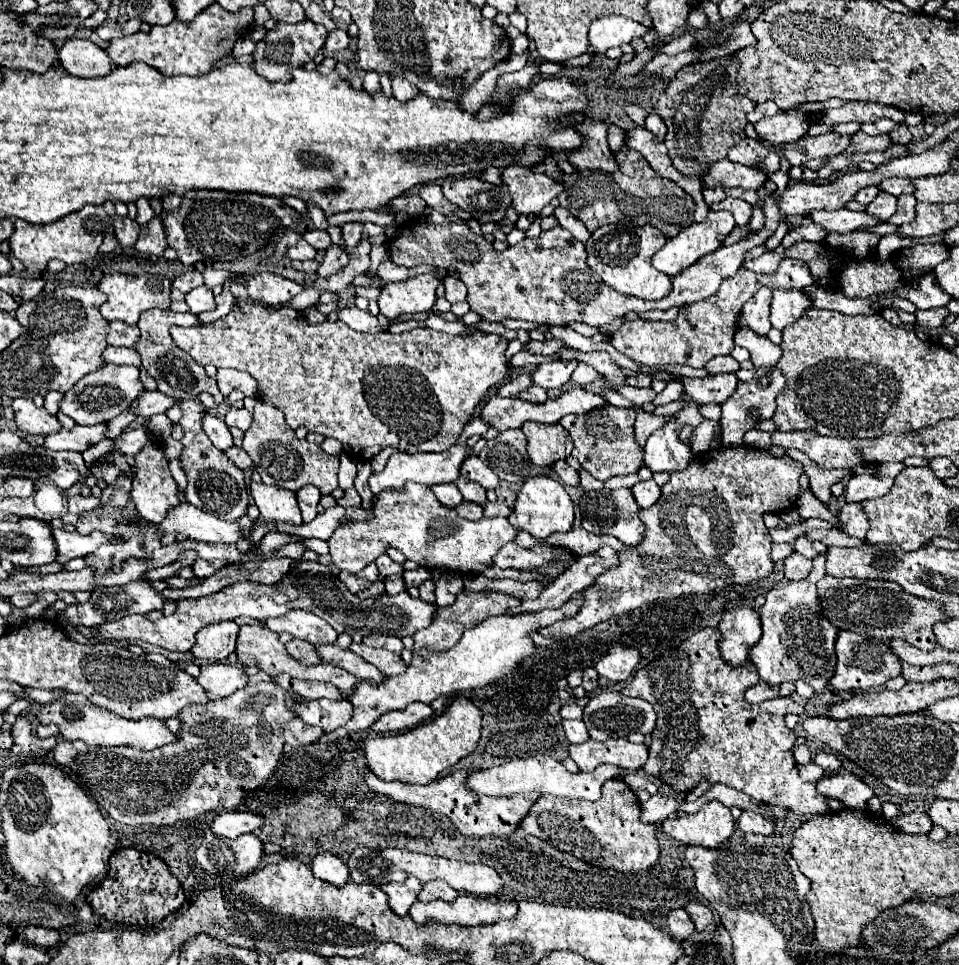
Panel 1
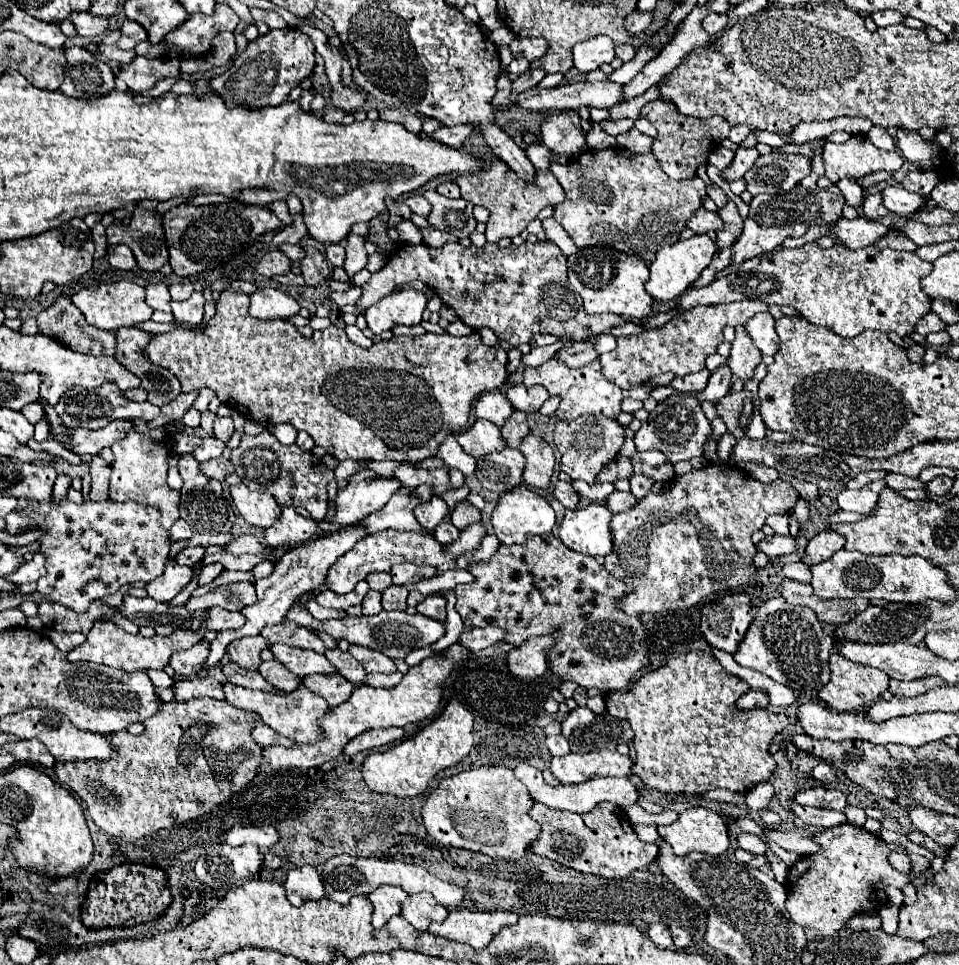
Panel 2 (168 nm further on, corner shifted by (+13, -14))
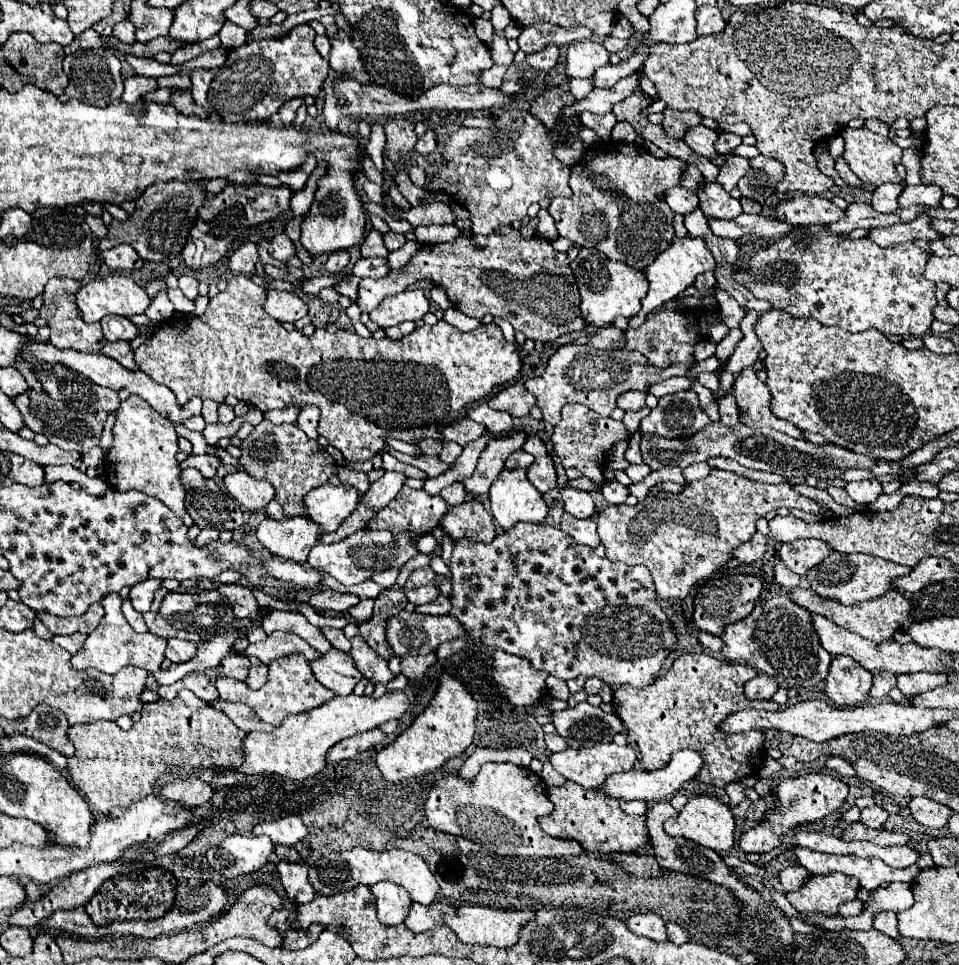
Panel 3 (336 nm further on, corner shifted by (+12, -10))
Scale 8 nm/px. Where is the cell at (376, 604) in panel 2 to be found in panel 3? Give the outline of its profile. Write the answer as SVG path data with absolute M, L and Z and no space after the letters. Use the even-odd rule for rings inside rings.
M366 598L366 600L360 600L356 606L352 606L348 612L356 620L370 620L372 608L374 608L374 600L372 598Z

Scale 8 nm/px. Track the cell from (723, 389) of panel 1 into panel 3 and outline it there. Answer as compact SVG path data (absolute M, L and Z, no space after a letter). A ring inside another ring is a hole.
M734 328L734 330L730 330L730 334L728 334L724 340L718 342L718 350L716 350L716 358L718 358L718 362L720 362L720 368L716 370L718 376L720 376L720 370L724 370L728 358L732 356L732 352L734 352L734 348L736 348L736 344L738 344L740 340L742 340L742 332L740 332L740 328Z

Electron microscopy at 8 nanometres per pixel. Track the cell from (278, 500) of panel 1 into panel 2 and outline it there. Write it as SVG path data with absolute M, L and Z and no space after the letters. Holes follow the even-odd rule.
M245 484L231 486L231 498L241 512L241 516L257 526L257 528L269 528L281 514L281 506L275 502L271 494L261 490L249 490Z

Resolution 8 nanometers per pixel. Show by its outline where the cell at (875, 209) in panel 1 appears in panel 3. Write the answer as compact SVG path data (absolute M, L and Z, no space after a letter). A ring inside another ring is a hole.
M882 184L878 186L874 192L872 192L872 208L876 212L884 212L884 214L890 214L898 208L898 194L902 192L902 186L900 184Z

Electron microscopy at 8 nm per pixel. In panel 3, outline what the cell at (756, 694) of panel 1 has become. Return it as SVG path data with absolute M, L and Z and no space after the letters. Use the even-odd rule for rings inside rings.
M758 674L756 678L752 678L752 682L744 684L744 696L748 700L770 700L776 694L776 690L776 682L764 674Z

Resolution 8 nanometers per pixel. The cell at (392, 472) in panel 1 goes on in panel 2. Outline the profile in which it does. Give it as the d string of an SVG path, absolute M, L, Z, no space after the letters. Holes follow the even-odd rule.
M375 478L363 482L349 482L343 490L337 490L333 500L333 518L319 524L323 532L335 532L357 524L359 518L381 510L391 494L395 494L403 484L397 478Z

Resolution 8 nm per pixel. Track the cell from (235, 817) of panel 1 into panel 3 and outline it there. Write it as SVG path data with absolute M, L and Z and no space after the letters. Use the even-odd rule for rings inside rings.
M286 816L280 818L276 822L268 822L268 824L256 824L252 828L254 836L262 836L266 834L272 844L284 844L284 846L292 846L298 840L302 840L308 832L306 826L302 824L302 820L298 816Z

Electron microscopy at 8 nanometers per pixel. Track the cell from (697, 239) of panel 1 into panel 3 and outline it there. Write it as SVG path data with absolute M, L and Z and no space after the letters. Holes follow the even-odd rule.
M676 238L646 270L646 278L650 282L650 288L648 288L648 294L642 298L642 310L638 312L638 316L634 316L632 320L628 320L628 326L630 328L636 328L644 322L646 314L650 310L654 310L656 306L664 304L666 300L672 300L676 298L680 292L684 292L688 286L694 284L696 276L700 272L708 272L708 270L714 270L716 268L716 262L714 262L714 256L712 252L708 250L706 246L706 240L704 238Z

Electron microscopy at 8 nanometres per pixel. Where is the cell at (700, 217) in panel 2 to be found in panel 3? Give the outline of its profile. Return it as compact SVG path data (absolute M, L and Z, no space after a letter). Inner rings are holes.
M682 186L668 190L666 202L668 202L668 206L670 206L676 214L682 214L682 216L694 212L694 210L700 206L696 194L690 192L690 190L686 190L686 188L682 188Z

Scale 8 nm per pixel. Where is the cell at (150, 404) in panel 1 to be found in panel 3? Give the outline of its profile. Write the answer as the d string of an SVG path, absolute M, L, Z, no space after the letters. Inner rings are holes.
M34 390L18 394L14 398L14 404L22 412L24 424L30 430L34 430L36 434L44 434L58 448L84 454L90 448L98 446L98 440L100 440L102 428L104 428L104 420L106 420L104 412L100 416L98 414L96 416L86 416L86 414L80 414L80 412L72 412L72 410L68 410L68 406L64 406L64 402L56 402L46 392L34 392Z

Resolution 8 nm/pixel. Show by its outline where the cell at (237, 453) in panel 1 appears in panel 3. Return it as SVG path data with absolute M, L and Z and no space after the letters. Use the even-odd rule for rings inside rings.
M190 454L190 456L180 464L180 468L188 468L188 466L198 468L206 478L214 478L214 476L216 476L216 470L218 470L218 466L222 466L222 462L220 462L220 458L210 456L210 454L202 454L202 456Z

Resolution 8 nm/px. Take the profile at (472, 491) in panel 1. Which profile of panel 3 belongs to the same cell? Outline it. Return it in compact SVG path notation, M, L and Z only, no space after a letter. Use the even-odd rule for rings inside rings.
M478 500L452 506L440 524L454 540L468 538L472 542L492 542L496 536L492 516Z

